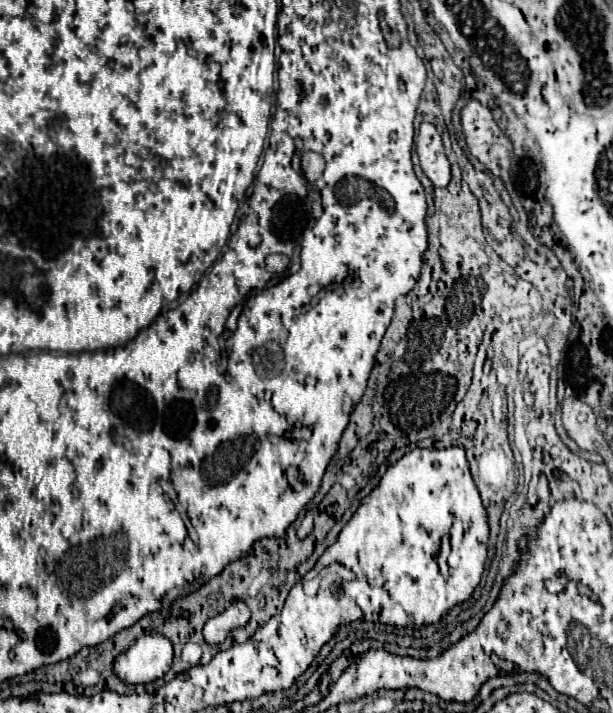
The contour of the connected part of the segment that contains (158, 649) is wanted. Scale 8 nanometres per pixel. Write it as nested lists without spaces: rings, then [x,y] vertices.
[[[145,634],[113,660],[113,674],[125,684],[149,684],[163,678],[171,662],[171,640],[161,634]]]

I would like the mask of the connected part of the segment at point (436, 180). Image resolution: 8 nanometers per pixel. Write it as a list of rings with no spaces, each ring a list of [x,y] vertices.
[[[423,122],[419,128],[419,136],[415,140],[415,150],[421,160],[421,168],[425,176],[439,188],[447,186],[451,180],[449,160],[443,150],[443,142],[439,132],[431,122]]]

